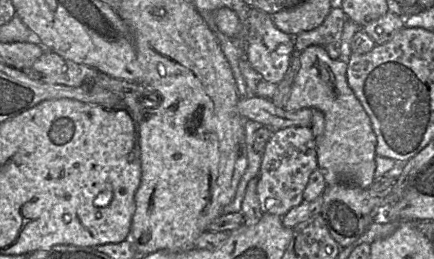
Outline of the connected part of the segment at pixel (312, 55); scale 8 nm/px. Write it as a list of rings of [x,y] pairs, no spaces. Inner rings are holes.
[[[312,45],[299,53],[300,67],[295,75],[286,111],[318,109],[325,117],[325,127],[317,140],[317,163],[327,185],[350,183],[368,189],[376,169],[376,136],[371,121],[347,82],[347,66],[331,59],[326,50]]]

